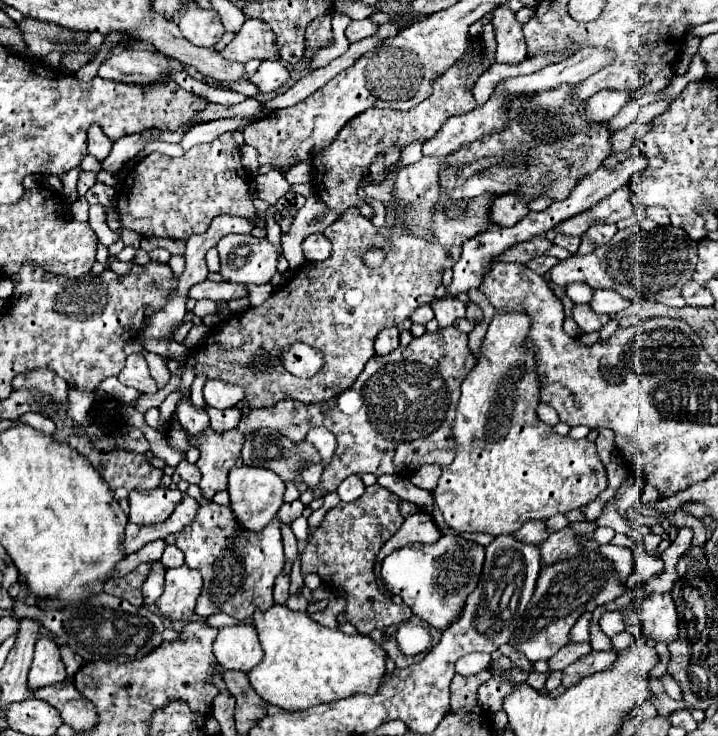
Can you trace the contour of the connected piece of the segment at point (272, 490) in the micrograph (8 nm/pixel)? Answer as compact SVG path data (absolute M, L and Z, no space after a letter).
M237 466L229 472L229 496L231 496L231 508L239 516L239 522L255 532L261 532L279 512L283 506L283 494L285 494L285 482L275 476L275 472L267 468L251 468L251 466Z

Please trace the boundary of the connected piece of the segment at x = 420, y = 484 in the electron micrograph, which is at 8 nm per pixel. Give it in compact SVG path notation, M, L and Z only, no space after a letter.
M421 466L421 468L411 476L411 482L413 482L417 488L433 490L435 484L437 484L439 472L441 472L439 466Z

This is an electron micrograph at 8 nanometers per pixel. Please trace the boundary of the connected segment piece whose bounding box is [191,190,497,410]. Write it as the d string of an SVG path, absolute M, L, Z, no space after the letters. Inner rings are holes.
M391 192L391 210L395 216L393 226L383 226L375 228L371 220L363 218L357 208L349 208L339 220L335 220L323 234L333 246L333 252L327 260L323 262L307 262L303 264L291 280L287 280L285 286L281 286L273 296L259 308L249 308L243 314L233 314L227 320L223 320L219 326L215 326L205 342L193 350L193 370L197 374L205 374L207 380L223 380L227 384L237 384L245 390L245 398L241 400L241 406L245 408L265 408L273 406L279 400L299 400L303 404L315 404L315 402L325 402L329 398L339 396L341 392L349 390L357 376L363 372L365 364L375 356L373 352L373 342L375 336L383 330L389 328L391 324L399 326L405 320L411 318L411 314L423 306L431 304L435 300L435 290L441 284L441 272L445 268L451 268L453 262L461 254L461 244L481 232L485 232L491 226L491 202L497 198L497 194L481 194L471 200L455 200L449 198L445 192L441 192L439 198L439 208L433 212L431 220L431 234L433 238L417 238L415 234L407 234L405 230L405 220L403 220L403 204L397 200L397 192ZM455 206L461 206L459 216L449 218L449 210ZM377 244L385 250L385 262L377 270L365 268L361 256L363 252L371 246ZM295 342L303 342L313 346L315 350L323 352L323 370L319 370L313 378L297 378L289 374L283 368L283 362L279 360L279 352L285 346L291 346Z

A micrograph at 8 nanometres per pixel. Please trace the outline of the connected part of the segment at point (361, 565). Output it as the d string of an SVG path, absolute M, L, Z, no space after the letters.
M373 484L355 502L341 502L331 508L317 530L309 530L309 546L301 556L301 572L317 572L323 582L349 592L347 618L361 632L369 634L373 628L403 624L409 620L407 604L395 604L377 586L373 576L373 560L379 548L401 528L403 516L399 514L399 500L387 488Z

